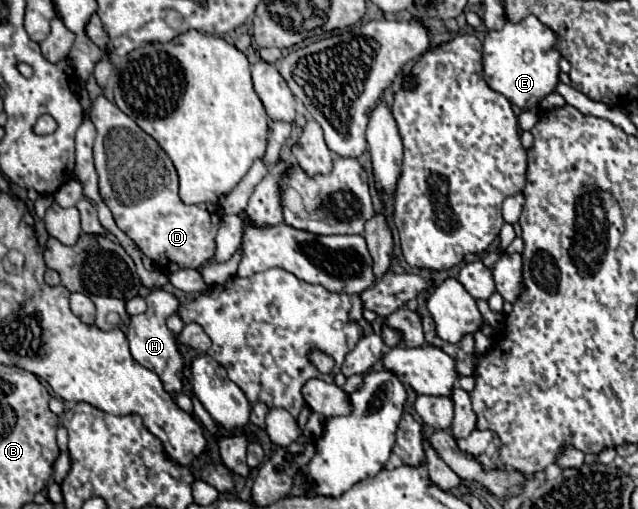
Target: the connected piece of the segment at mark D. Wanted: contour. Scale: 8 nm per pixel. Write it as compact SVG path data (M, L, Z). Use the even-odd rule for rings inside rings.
M106 95L94 99L90 119L96 127L94 165L100 197L112 211L116 225L142 249L156 269L166 275L176 269L200 269L214 257L218 227L206 203L186 205L178 195L178 173L162 147L122 113ZM120 139L120 141L118 141ZM120 143L120 149L118 145ZM110 167L120 173L110 175Z

